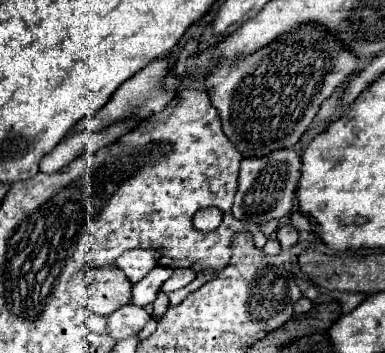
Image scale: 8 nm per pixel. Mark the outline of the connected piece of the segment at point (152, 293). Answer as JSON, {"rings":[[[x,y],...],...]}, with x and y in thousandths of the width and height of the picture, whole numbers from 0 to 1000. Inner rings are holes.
{"rings":[[[405,754],[395,759],[395,771],[369,788],[358,805],[348,805],[343,816],[343,861],[353,867],[379,867],[390,856],[400,856],[405,833],[421,822],[421,805],[447,782],[447,765],[431,754]]]}

